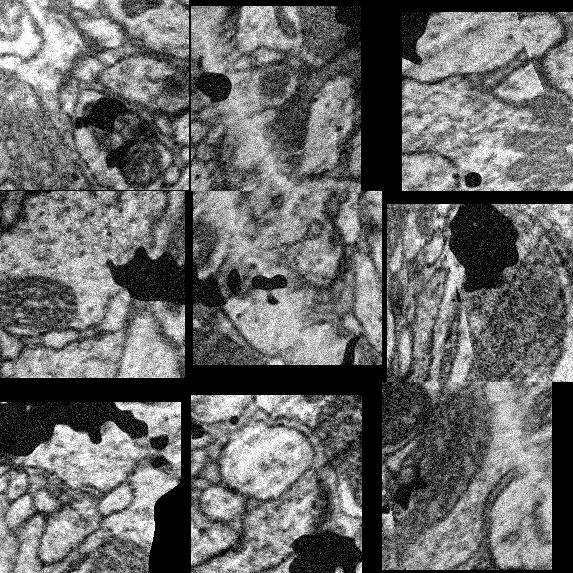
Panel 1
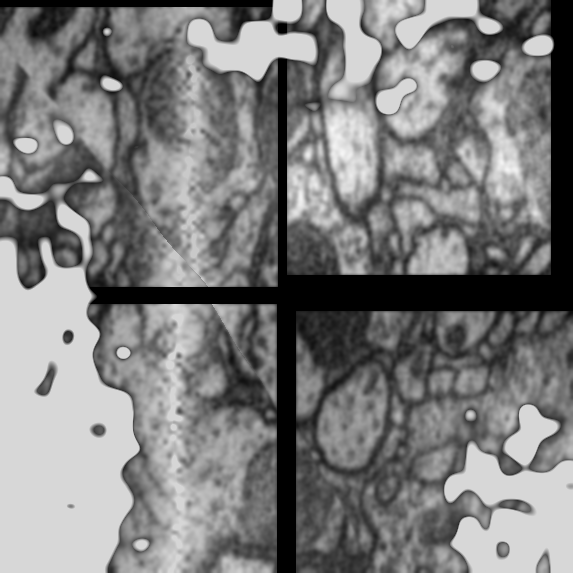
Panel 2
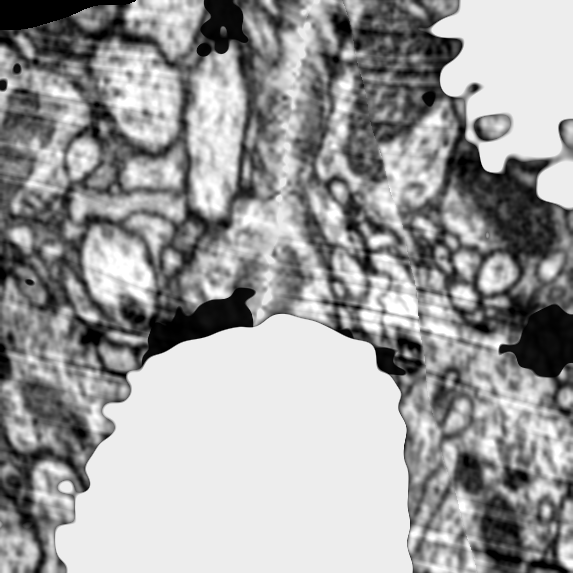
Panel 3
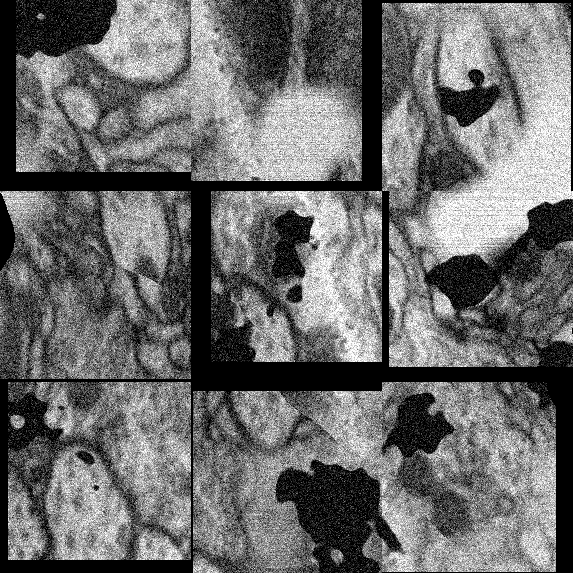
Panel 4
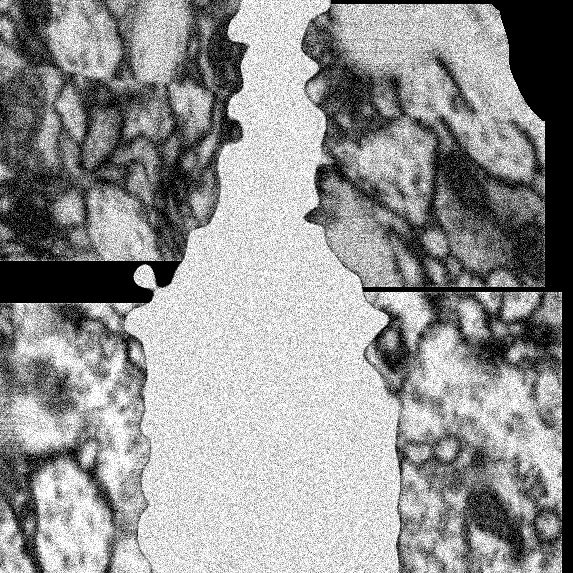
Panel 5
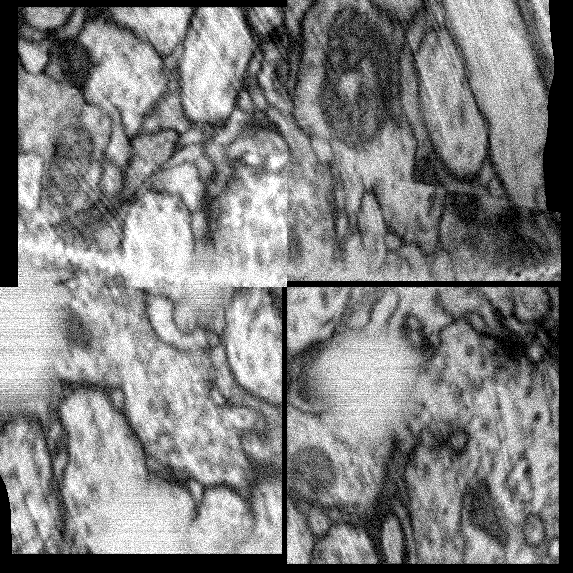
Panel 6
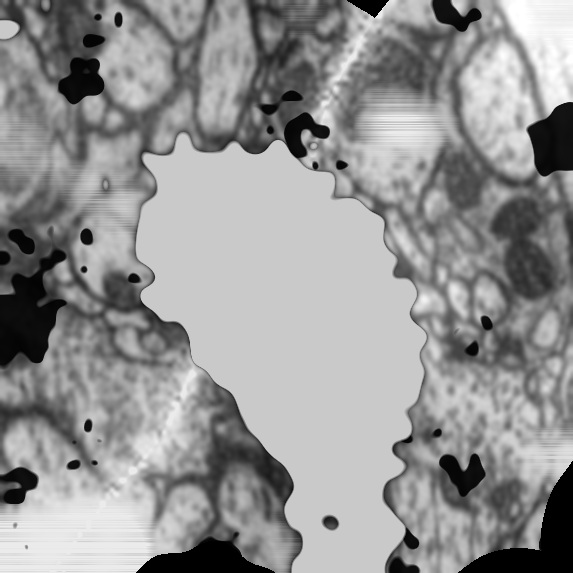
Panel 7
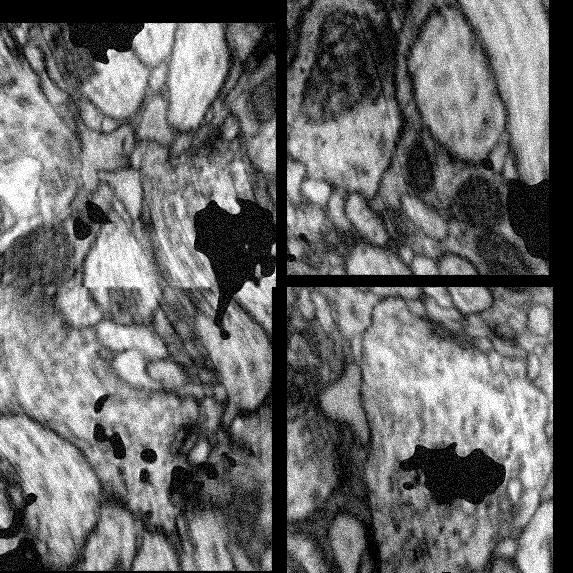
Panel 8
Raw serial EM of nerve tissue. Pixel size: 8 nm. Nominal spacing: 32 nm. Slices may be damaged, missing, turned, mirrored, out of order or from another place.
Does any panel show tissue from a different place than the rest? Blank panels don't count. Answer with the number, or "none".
1

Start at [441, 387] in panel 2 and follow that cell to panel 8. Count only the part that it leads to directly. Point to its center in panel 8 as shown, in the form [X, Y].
[167, 373]

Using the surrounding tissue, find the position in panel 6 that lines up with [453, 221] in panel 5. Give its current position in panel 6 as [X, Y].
[454, 240]

